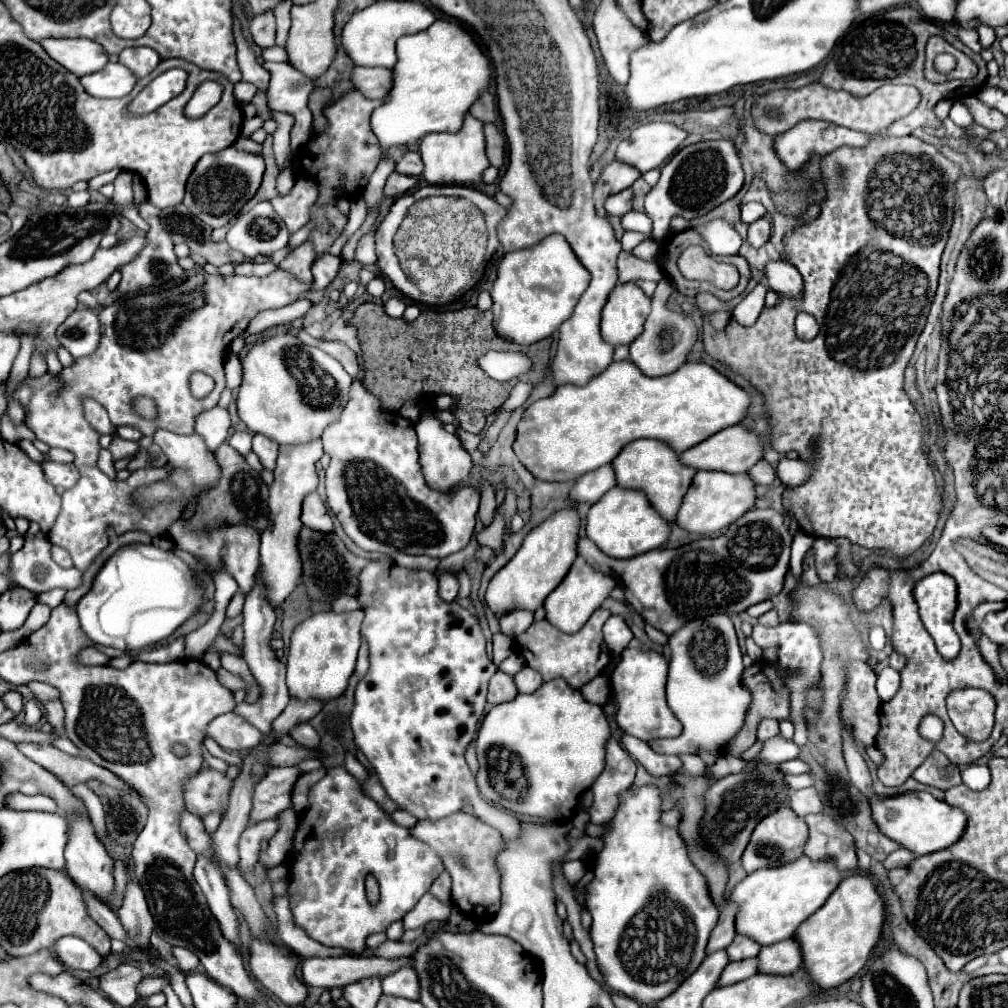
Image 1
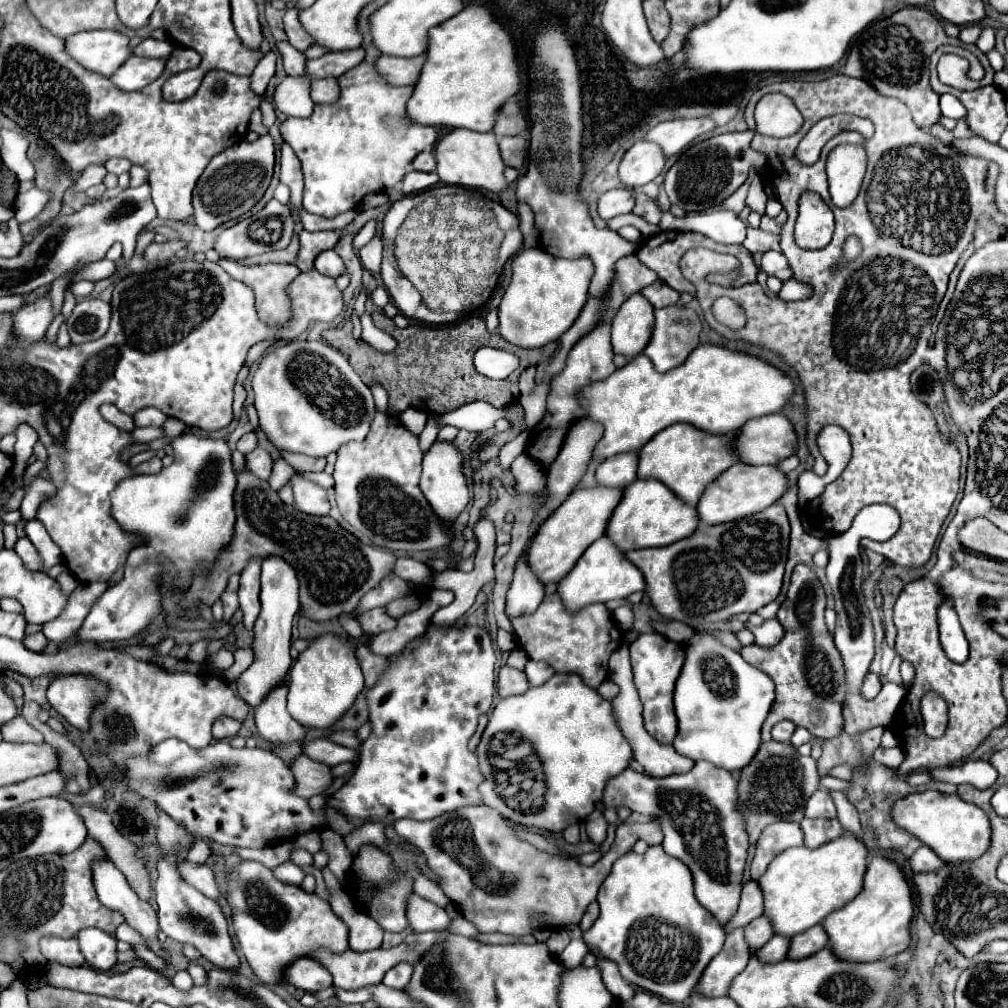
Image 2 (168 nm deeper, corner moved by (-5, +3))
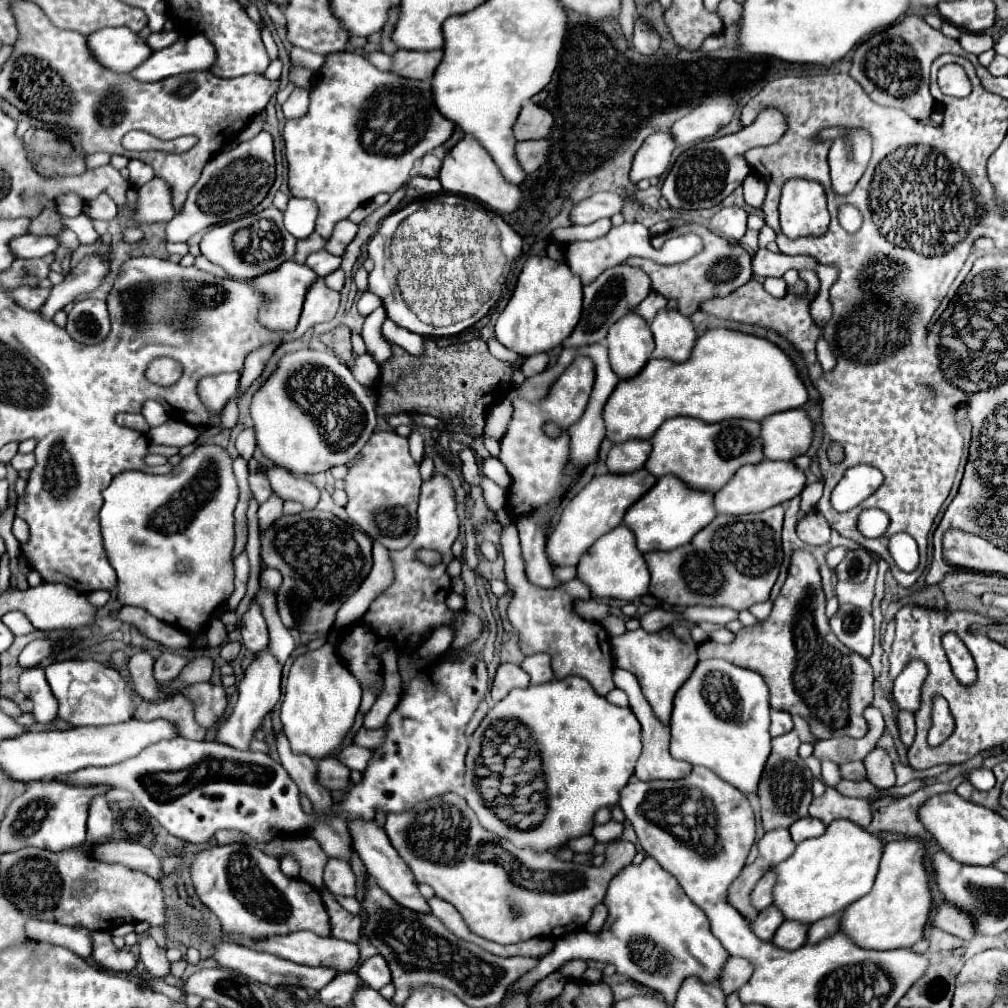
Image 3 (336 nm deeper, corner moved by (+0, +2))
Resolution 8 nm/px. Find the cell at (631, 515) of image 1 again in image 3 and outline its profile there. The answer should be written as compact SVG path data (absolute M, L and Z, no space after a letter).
M662 476L634 506L628 508L624 524L634 532L640 552L672 550L688 544L696 532L716 518L714 492L690 488L678 476Z

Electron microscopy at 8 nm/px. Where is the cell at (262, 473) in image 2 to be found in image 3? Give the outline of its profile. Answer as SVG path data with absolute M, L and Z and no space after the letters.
M250 474L250 490L258 504L264 504L272 494L270 484L266 482L266 478L262 478L262 474Z

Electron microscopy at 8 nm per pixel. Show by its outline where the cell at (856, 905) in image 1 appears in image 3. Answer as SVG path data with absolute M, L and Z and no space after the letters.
M918 838L894 840L884 846L880 870L874 888L864 898L856 900L842 912L842 932L850 934L862 948L892 950L910 948L924 936L924 928L932 910L932 894L928 872L924 866L926 844Z

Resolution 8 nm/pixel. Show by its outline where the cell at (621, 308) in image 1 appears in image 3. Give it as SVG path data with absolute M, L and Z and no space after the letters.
M628 314L622 322L616 322L610 328L606 344L610 350L610 366L620 380L634 378L654 350L652 332L638 314Z

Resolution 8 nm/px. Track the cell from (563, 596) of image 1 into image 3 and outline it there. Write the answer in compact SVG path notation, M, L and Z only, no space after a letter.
M616 526L608 534L600 536L590 550L582 556L578 564L578 580L586 582L586 586L596 596L608 596L608 598L620 598L626 602L634 602L636 598L642 598L648 594L650 584L650 572L644 560L644 554L636 548L634 534L624 526Z

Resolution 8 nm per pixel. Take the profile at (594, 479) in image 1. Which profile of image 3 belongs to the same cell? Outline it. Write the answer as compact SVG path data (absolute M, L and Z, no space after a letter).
M630 440L630 442L614 444L606 464L614 474L630 474L634 470L644 468L650 450L652 450L650 440Z

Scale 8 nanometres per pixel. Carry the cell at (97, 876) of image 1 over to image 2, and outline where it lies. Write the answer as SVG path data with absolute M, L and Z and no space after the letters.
M95 859L91 871L99 901L105 907L123 913L125 921L143 937L157 937L159 927L155 909L151 903L143 903L139 897L135 897L135 891L127 885L123 873L119 873L109 859Z

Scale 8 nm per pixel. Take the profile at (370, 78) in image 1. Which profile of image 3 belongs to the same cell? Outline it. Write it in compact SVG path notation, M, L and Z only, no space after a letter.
M398 50L394 54L392 72L402 74L404 78L428 80L434 76L438 64L442 62L442 56L444 56L444 50L430 50L430 52Z

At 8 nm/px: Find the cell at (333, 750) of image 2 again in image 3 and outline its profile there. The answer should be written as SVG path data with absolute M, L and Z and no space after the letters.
M346 746L344 750L340 750L338 754L338 760L344 762L350 770L358 770L358 772L364 772L368 768L368 762L372 758L372 750L368 748L362 748L362 746Z

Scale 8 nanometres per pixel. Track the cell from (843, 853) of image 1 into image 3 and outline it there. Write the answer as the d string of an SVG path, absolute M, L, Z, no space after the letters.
M812 816L800 818L800 820L796 820L796 822L790 826L790 834L792 834L792 840L794 840L796 844L800 844L802 840L808 840L808 838L822 836L824 830L826 830L826 826L824 826L818 818L812 818Z

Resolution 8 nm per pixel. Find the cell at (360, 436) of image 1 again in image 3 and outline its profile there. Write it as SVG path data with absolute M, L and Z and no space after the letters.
M374 432L358 456L358 462L348 462L350 472L344 478L348 516L362 532L382 542L388 550L406 548L406 542L414 538L416 504L422 484L418 466L408 450L408 440L394 432Z

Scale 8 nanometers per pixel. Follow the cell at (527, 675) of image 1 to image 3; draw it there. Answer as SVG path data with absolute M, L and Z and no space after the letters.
M534 654L534 656L526 656L526 660L522 662L522 668L530 674L532 684L550 682L550 680L554 678L554 672L552 672L550 656L548 656L548 654Z

